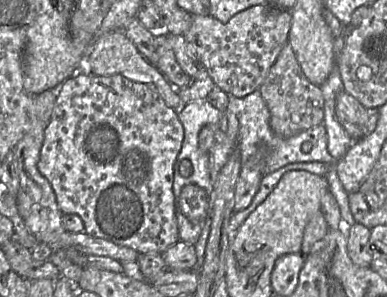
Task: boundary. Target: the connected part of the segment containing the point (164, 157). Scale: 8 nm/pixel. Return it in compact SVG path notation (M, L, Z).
M77 72L61 85L57 93L51 118L45 127L44 141L37 167L42 176L50 183L60 211L64 214L78 215L83 221L86 234L131 248L139 254L162 254L179 241L172 184L174 164L182 146L183 136L184 131L178 120L177 111L165 105L152 85L135 83L122 75L95 77Z

